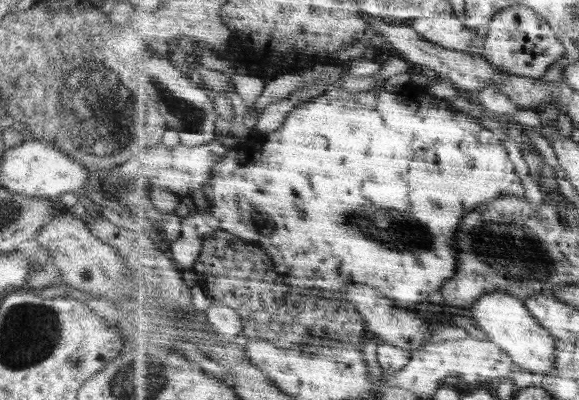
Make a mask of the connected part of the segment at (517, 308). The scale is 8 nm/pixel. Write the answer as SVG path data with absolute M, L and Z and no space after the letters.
M491 292L481 296L470 310L486 337L507 350L521 368L534 375L537 372L547 374L557 368L557 337L533 316L533 312L521 298L509 292Z

